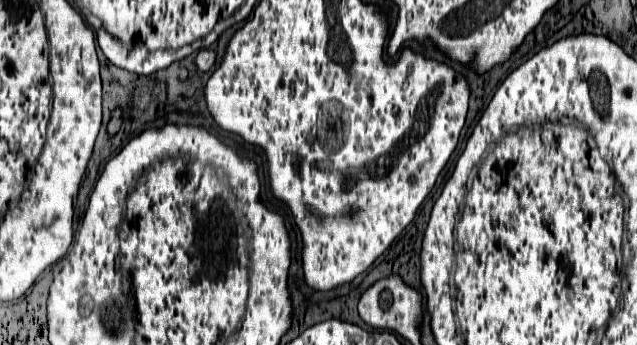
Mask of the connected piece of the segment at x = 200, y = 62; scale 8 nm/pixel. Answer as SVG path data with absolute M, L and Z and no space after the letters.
M199 50L199 52L197 52L197 56L195 56L195 66L197 66L197 70L207 72L213 64L215 64L215 52L211 52L211 50Z

